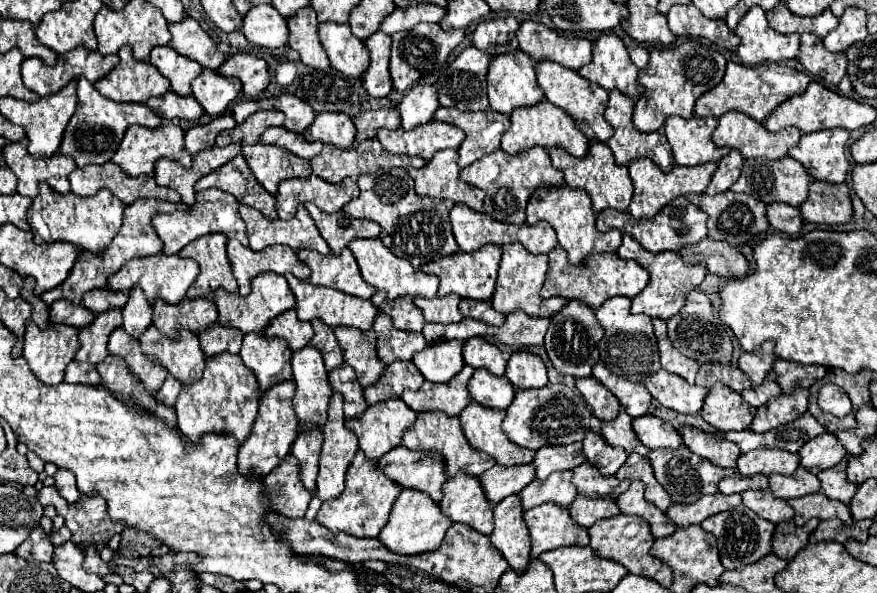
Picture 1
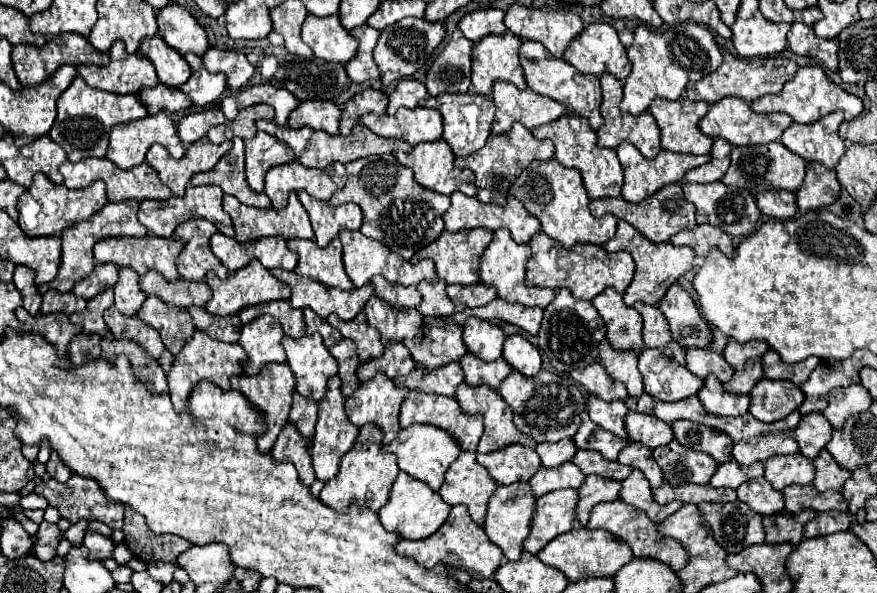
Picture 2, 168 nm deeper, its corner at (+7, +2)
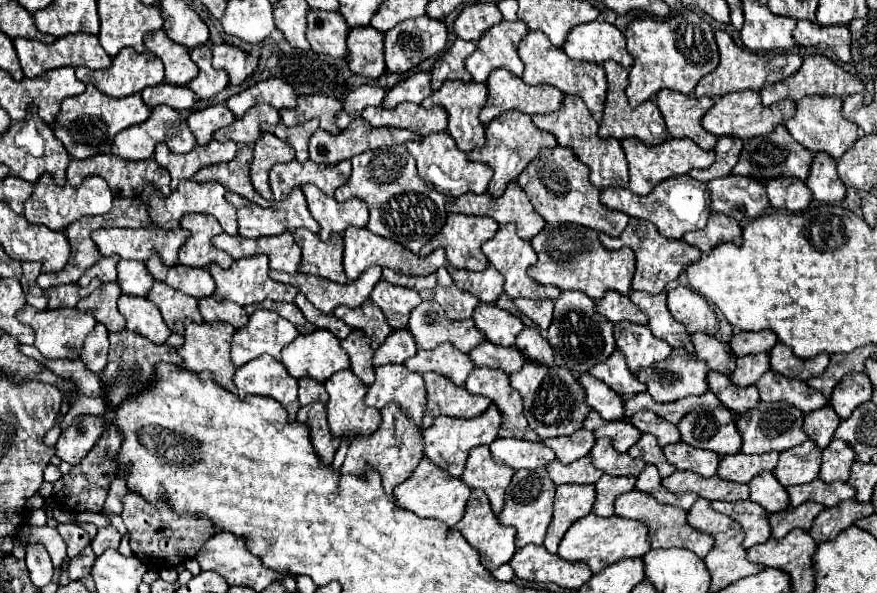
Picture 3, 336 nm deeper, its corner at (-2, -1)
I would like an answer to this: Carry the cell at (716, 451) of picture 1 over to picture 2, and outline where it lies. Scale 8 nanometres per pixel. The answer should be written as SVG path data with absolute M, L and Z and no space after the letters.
M673 421L671 425L675 441L693 451L703 451L711 455L717 463L731 459L731 437L707 425L697 425L693 421Z

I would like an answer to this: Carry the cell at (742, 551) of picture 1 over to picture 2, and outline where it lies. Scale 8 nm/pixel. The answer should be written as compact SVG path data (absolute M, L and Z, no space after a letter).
M741 501L733 503L701 503L715 541L727 549L727 553L739 553L749 545L765 541L761 515L753 513L749 505Z

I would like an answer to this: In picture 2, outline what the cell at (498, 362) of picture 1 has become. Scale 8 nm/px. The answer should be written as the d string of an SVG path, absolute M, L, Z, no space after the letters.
M469 317L463 327L463 341L471 353L479 355L485 361L495 361L501 357L507 335L497 325L481 321L479 317Z

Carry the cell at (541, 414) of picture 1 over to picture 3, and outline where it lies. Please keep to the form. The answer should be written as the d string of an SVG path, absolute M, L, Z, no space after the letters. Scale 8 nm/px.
M524 362L522 370L510 376L512 388L522 396L524 400L524 416L530 424L530 428L542 438L554 438L554 436L570 436L576 430L582 428L584 418L590 414L590 406L586 402L586 392L578 384L578 380L560 366L552 368L540 368L540 364Z

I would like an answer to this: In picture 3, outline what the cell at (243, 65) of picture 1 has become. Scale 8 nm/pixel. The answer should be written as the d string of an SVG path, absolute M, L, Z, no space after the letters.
M218 44L212 46L212 64L214 68L224 68L230 76L230 82L234 86L240 86L256 70L258 58L230 44Z

